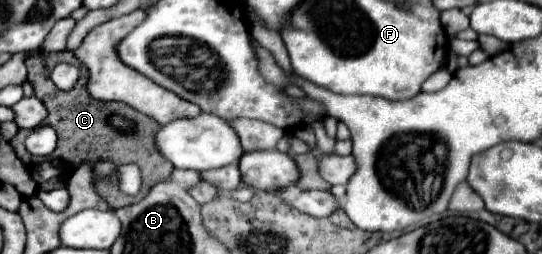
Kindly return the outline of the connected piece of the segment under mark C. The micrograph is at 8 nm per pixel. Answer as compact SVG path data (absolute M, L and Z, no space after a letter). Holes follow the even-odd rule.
M69 50L59 52L59 54L47 54L47 56L45 54L37 54L37 56L27 60L27 70L29 70L27 80L31 82L31 86L35 84L35 96L49 110L47 124L53 124L53 128L55 128L55 132L59 136L57 148L55 148L55 152L49 158L65 162L63 170L67 170L67 166L69 168L79 168L85 162L99 162L99 160L111 160L115 166L121 166L121 164L127 164L127 162L135 162L135 164L139 164L141 174L143 174L143 186L141 186L141 192L137 196L121 194L119 188L117 188L115 178L103 178L103 180L99 180L99 184L95 188L97 188L99 196L111 208L121 208L121 206L129 206L129 204L139 202L139 198L143 198L143 194L147 194L147 190L155 182L159 182L163 178L169 178L169 174L173 170L171 162L167 162L165 158L159 158L159 152L153 146L153 136L155 136L155 130L159 130L159 124L153 118L147 118L147 116L135 112L127 104L101 102L101 100L91 98L85 90L79 90L79 92L63 92L63 90L59 90L53 84L53 80L51 80L51 70L57 64L61 64L61 62L79 66L79 62L75 60L73 52L69 52ZM113 114L119 114L125 120L133 122L133 130L131 132L121 132L115 126L111 126L109 118ZM143 134L149 134L149 136L143 138ZM141 138L143 138L143 142L141 142Z

